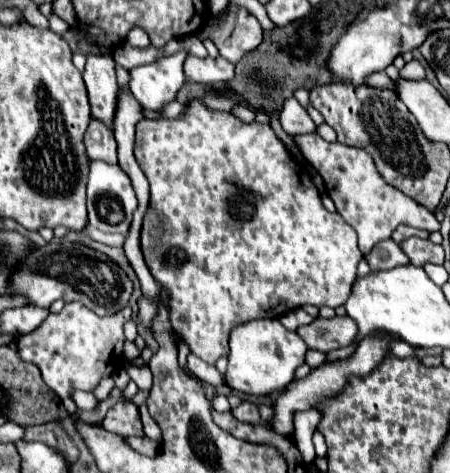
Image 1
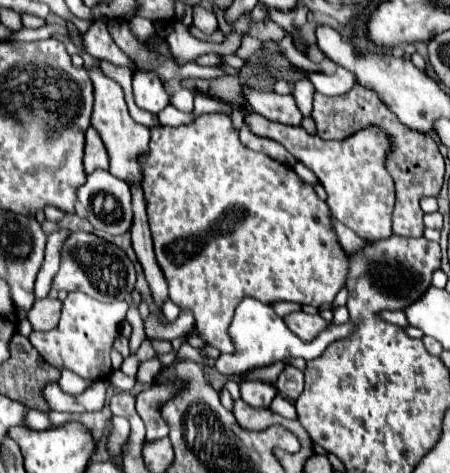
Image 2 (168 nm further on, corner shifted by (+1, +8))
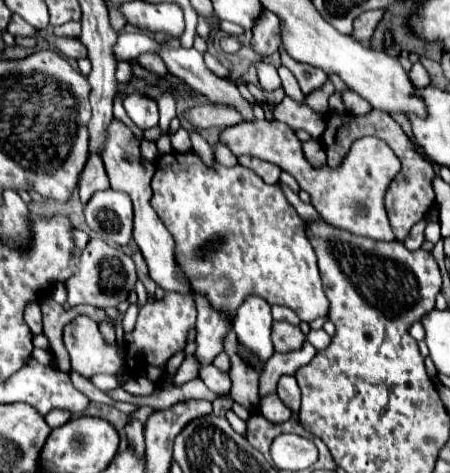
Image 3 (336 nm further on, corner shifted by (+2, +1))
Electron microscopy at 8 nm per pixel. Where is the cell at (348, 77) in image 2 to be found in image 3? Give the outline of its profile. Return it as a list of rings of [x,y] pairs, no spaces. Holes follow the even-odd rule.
[[[257,60],[254,66],[257,69],[259,82],[263,90],[272,91],[281,87],[280,77],[273,65],[264,60]]]

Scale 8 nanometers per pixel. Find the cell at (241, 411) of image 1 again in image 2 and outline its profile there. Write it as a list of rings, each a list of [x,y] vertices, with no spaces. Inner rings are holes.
[[[244,380],[240,382],[240,396],[252,408],[268,408],[272,398],[276,396],[276,388],[272,388],[266,382]]]

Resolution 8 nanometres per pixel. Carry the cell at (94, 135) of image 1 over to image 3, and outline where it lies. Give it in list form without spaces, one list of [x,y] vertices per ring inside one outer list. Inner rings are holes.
[[[91,155],[81,177],[79,177],[79,193],[81,193],[81,203],[87,205],[93,193],[109,189],[109,177],[105,173],[103,161],[99,155]]]

